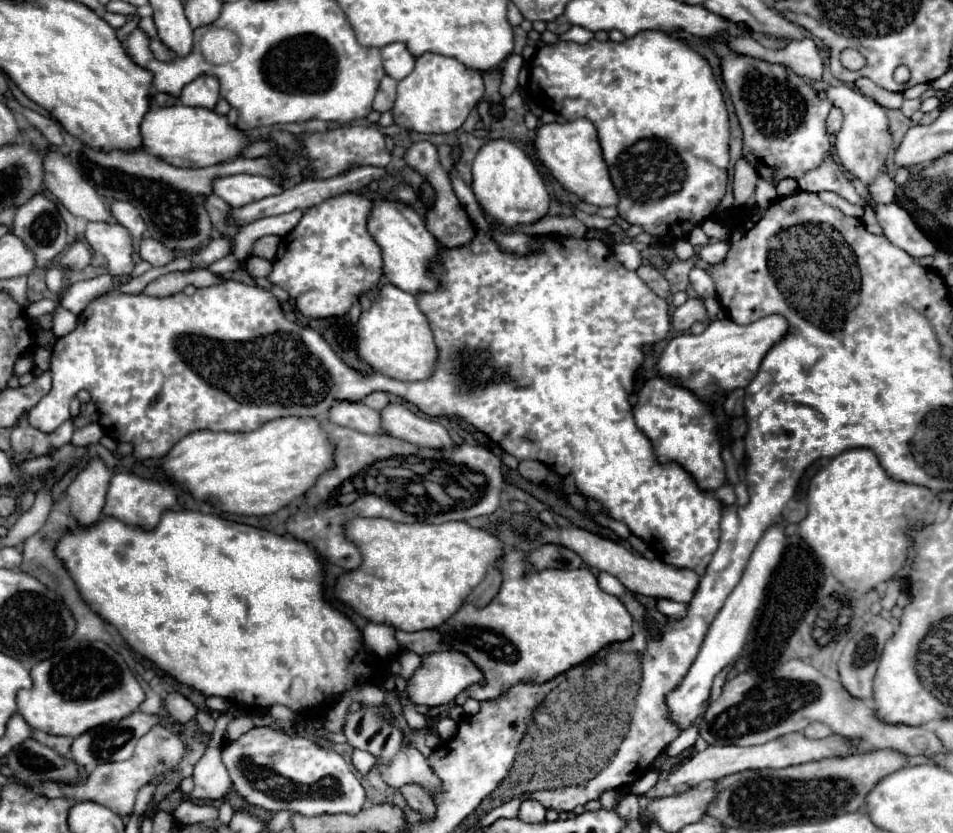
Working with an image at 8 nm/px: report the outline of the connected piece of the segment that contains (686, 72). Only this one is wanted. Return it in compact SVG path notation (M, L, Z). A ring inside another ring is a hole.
M640 31L636 37L626 39L624 43L614 43L614 41L588 41L586 45L574 43L574 41L560 41L556 45L544 45L536 51L536 57L530 61L530 81L550 99L550 107L554 113L562 115L566 121L576 121L576 119L588 119L594 123L602 147L604 161L610 171L610 179L614 183L614 189L618 189L618 215L626 219L630 225L642 227L644 233L652 235L654 239L672 245L678 239L686 239L694 227L702 227L704 219L710 217L720 201L726 195L726 183L728 183L728 165L730 165L730 153L728 153L728 111L722 99L722 91L714 79L714 73L710 65L706 63L704 57L700 57L694 49L684 45L678 39L672 39L670 35L662 31Z

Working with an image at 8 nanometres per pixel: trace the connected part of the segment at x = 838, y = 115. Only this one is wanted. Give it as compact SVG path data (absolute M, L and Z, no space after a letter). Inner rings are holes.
M832 107L830 115L828 115L828 121L826 121L826 127L828 127L828 133L838 133L840 127L842 127L842 111L838 107Z

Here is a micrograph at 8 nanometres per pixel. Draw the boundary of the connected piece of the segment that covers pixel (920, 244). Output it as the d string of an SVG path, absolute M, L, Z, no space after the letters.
M898 203L878 205L876 217L884 229L884 237L896 247L904 249L908 255L926 257L936 253L934 243L918 229L912 215L902 205Z

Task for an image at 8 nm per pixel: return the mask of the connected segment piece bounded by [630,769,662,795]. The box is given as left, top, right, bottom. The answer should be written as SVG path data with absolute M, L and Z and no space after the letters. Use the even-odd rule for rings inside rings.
M650 769L646 775L642 775L632 787L630 787L630 791L634 793L634 795L644 795L644 793L648 793L652 787L654 787L654 781L658 781L658 773L662 773L660 769Z

